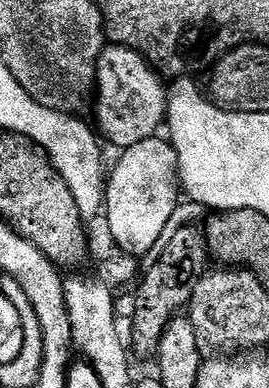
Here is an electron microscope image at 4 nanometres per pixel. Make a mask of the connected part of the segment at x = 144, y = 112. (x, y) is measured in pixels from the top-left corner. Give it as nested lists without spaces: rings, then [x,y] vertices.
[[[109,43],[102,50],[96,63],[94,96],[100,99],[95,127],[99,135],[105,141],[108,139],[116,150],[134,146],[157,135],[161,131],[160,123],[166,120],[170,112],[170,92],[160,73],[145,56],[120,44]]]

